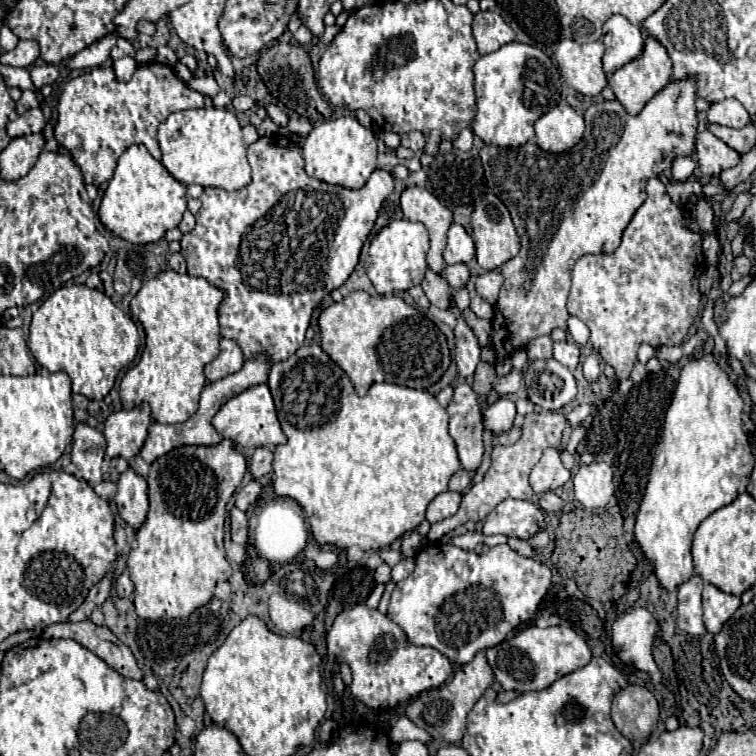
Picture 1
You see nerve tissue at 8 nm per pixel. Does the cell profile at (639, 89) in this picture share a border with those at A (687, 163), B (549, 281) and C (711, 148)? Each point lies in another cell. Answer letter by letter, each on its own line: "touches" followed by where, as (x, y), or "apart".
A: apart
B: touches (644, 104)
C: apart

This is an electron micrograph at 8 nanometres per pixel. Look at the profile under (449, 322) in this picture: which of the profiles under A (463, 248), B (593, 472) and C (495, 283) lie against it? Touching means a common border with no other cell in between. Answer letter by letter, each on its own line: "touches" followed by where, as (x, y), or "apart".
A: apart
B: apart
C: apart

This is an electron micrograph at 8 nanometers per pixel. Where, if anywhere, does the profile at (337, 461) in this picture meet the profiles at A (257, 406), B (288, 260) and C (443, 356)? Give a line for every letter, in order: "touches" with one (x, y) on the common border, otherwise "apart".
A: touches (277, 417)
B: touches (290, 354)
C: touches (372, 384)

